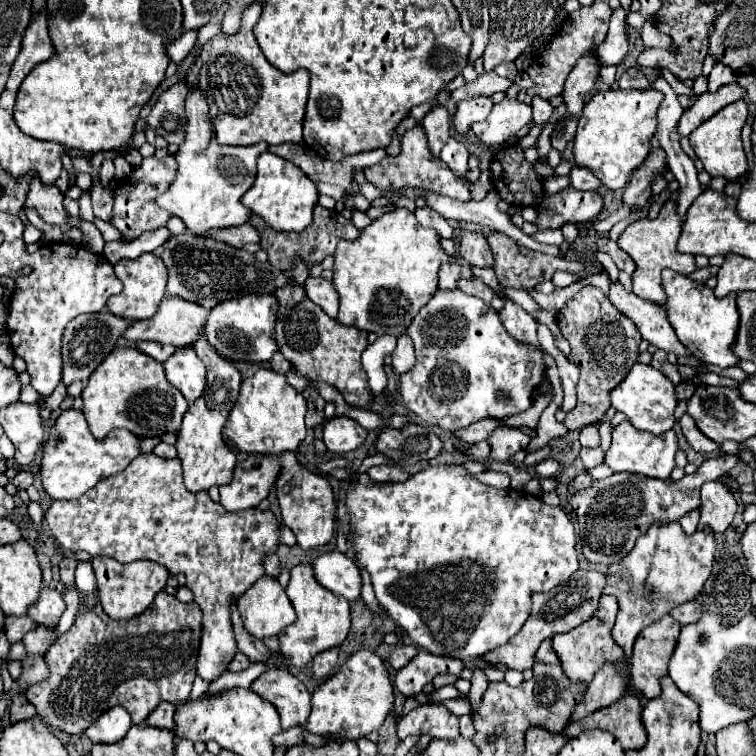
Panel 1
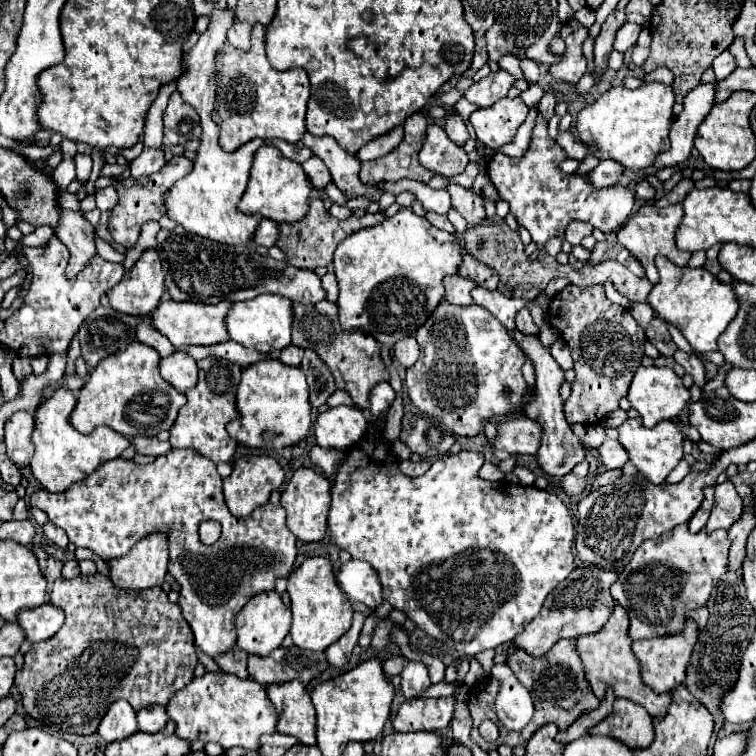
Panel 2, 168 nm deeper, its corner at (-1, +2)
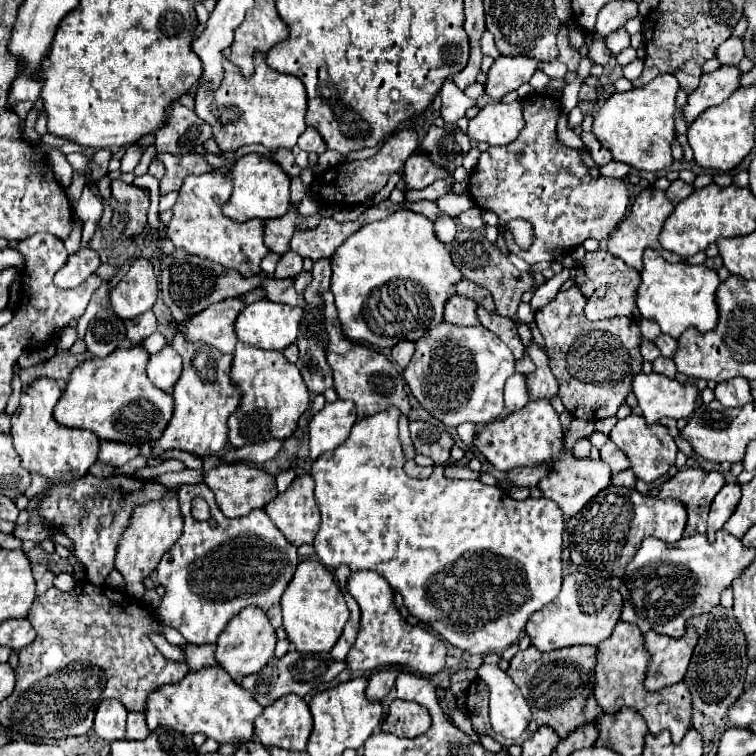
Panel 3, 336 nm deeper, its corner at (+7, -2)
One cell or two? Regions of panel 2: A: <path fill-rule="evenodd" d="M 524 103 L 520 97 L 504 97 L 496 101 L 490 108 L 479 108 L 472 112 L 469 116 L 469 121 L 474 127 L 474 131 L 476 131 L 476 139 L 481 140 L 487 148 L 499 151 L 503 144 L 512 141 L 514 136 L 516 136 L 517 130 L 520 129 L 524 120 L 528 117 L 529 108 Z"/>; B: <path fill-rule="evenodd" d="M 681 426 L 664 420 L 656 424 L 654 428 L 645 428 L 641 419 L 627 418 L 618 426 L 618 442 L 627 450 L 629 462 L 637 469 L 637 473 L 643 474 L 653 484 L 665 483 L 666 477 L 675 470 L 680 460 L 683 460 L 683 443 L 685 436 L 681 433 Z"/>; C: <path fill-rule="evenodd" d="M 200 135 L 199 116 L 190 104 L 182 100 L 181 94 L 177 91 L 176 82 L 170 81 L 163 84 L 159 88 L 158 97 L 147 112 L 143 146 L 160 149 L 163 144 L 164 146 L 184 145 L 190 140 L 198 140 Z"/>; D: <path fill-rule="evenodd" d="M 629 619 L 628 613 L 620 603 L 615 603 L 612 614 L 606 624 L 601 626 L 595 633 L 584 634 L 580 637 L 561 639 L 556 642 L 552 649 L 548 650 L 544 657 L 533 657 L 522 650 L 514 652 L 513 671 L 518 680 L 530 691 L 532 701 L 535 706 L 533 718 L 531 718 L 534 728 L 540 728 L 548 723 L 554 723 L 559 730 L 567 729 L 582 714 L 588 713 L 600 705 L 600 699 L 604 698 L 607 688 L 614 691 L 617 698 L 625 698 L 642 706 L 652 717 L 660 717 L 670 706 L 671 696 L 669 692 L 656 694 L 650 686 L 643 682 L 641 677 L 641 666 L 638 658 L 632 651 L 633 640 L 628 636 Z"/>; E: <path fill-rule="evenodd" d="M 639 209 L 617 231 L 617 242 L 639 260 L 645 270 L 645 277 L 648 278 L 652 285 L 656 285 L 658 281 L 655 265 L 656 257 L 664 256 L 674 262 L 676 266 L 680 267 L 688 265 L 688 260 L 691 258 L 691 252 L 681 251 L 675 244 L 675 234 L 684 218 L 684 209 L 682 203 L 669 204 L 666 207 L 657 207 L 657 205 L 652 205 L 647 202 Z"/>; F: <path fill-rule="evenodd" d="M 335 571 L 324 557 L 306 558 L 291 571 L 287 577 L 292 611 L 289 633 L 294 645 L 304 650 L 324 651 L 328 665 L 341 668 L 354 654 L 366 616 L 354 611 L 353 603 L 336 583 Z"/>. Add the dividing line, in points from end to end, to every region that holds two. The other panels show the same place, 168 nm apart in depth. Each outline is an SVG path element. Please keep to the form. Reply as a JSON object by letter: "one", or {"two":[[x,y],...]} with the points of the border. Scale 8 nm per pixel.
{"A":"one","B":"one","C":{"two":[[177,91],[174,91],[168,97],[163,109],[163,143]]},"D":{"two":[[573,640],[573,646],[581,662],[583,675],[591,691],[599,699]]},"E":"one","F":{"two":[[355,612],[346,631],[324,651]]}}

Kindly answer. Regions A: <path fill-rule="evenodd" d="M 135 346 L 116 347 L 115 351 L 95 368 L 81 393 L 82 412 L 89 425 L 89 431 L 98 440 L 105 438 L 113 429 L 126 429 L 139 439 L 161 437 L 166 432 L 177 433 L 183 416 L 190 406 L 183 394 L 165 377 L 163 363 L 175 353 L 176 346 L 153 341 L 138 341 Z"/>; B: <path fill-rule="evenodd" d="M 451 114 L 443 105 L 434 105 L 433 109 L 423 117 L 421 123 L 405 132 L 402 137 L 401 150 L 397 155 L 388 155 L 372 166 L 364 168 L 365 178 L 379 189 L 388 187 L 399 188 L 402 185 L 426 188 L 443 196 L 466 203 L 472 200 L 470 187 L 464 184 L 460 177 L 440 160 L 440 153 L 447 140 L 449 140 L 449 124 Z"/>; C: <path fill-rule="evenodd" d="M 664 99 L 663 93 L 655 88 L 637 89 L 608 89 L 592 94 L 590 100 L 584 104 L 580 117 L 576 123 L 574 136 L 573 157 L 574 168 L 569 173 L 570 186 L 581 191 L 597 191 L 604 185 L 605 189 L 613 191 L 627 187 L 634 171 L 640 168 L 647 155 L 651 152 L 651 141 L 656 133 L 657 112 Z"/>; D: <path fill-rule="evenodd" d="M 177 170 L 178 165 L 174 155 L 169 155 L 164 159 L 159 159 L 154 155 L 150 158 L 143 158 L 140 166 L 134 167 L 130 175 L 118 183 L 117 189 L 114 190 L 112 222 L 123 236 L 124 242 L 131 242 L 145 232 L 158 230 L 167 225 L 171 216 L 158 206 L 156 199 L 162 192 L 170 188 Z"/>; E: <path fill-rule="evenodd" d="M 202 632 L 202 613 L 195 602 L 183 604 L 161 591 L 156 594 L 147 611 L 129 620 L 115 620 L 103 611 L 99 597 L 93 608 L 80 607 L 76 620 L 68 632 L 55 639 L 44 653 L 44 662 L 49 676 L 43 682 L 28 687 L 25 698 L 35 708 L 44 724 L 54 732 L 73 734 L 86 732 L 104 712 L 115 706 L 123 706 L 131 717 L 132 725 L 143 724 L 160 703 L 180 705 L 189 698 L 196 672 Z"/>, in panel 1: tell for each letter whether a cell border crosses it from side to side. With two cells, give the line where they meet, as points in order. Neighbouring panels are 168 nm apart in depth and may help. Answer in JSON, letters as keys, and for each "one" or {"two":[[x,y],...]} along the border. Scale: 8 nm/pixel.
{"A":{"two":[[135,347],[149,355],[162,363]]},"B":{"two":[[420,123],[426,136],[428,150],[433,155],[439,157]]},"C":{"two":[[575,166],[587,167],[599,178],[602,184]]},"D":"one","E":"one"}

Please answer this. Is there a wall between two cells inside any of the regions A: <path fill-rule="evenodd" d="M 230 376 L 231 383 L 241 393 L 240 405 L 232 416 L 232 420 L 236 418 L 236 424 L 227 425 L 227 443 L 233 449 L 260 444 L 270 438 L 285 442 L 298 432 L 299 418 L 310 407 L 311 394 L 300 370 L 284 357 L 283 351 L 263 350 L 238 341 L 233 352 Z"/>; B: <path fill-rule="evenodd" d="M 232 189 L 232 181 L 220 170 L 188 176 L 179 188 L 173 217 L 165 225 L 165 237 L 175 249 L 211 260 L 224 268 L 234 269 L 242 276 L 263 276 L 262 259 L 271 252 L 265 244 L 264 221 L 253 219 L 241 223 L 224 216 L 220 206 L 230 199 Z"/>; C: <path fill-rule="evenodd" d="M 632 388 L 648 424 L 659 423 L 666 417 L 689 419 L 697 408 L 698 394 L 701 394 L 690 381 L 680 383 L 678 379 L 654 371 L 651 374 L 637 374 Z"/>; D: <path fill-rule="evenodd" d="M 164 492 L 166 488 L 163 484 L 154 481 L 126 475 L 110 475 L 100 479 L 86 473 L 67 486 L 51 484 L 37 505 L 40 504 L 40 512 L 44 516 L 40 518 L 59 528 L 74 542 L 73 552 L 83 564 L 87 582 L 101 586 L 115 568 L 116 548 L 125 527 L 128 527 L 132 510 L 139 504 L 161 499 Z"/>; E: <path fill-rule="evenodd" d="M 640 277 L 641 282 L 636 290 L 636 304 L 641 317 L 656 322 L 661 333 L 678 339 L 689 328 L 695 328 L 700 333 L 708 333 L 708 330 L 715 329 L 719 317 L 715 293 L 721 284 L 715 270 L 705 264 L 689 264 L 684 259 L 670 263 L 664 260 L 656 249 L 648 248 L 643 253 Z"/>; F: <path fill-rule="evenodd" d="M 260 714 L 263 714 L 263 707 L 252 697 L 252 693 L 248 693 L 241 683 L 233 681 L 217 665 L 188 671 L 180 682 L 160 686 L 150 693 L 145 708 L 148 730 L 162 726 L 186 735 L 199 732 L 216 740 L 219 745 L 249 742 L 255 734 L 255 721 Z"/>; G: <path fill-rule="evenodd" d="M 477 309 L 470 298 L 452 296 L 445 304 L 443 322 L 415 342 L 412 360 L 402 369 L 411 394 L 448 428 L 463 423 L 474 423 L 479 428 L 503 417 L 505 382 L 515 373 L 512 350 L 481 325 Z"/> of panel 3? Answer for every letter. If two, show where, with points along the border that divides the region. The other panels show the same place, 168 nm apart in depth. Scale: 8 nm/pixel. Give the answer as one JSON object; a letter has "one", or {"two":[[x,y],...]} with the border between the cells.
{"A":"one","B":"one","C":"one","D":"one","E":"one","F":"one","G":{"two":[[443,321],[455,325],[480,325]]}}

